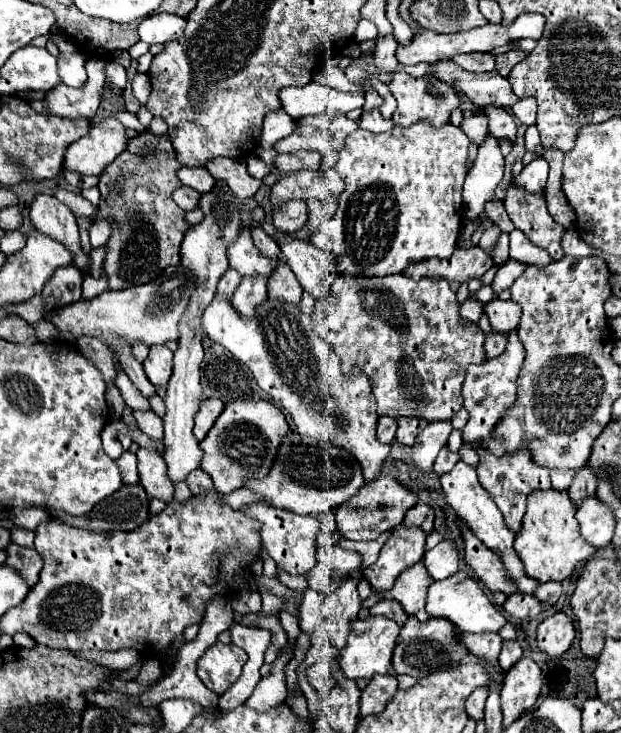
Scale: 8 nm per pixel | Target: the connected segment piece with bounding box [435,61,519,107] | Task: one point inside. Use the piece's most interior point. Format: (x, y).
(490, 88)

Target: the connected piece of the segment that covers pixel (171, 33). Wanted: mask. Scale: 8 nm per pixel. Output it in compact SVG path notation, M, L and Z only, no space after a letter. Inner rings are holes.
M157 13L147 17L139 25L139 37L141 41L155 45L155 43L167 43L173 39L179 39L183 29L185 29L185 19L179 15L169 15L169 13Z

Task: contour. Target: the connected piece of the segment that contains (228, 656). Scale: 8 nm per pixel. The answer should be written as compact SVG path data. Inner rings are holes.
M217 641L197 661L197 675L201 677L207 689L221 695L227 687L231 687L239 679L245 661L247 653L241 647L233 643L223 645L221 641Z

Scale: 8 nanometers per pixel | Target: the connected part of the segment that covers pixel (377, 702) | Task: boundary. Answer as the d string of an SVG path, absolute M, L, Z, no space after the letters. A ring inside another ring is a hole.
M375 675L361 693L361 717L379 715L397 691L395 675Z

